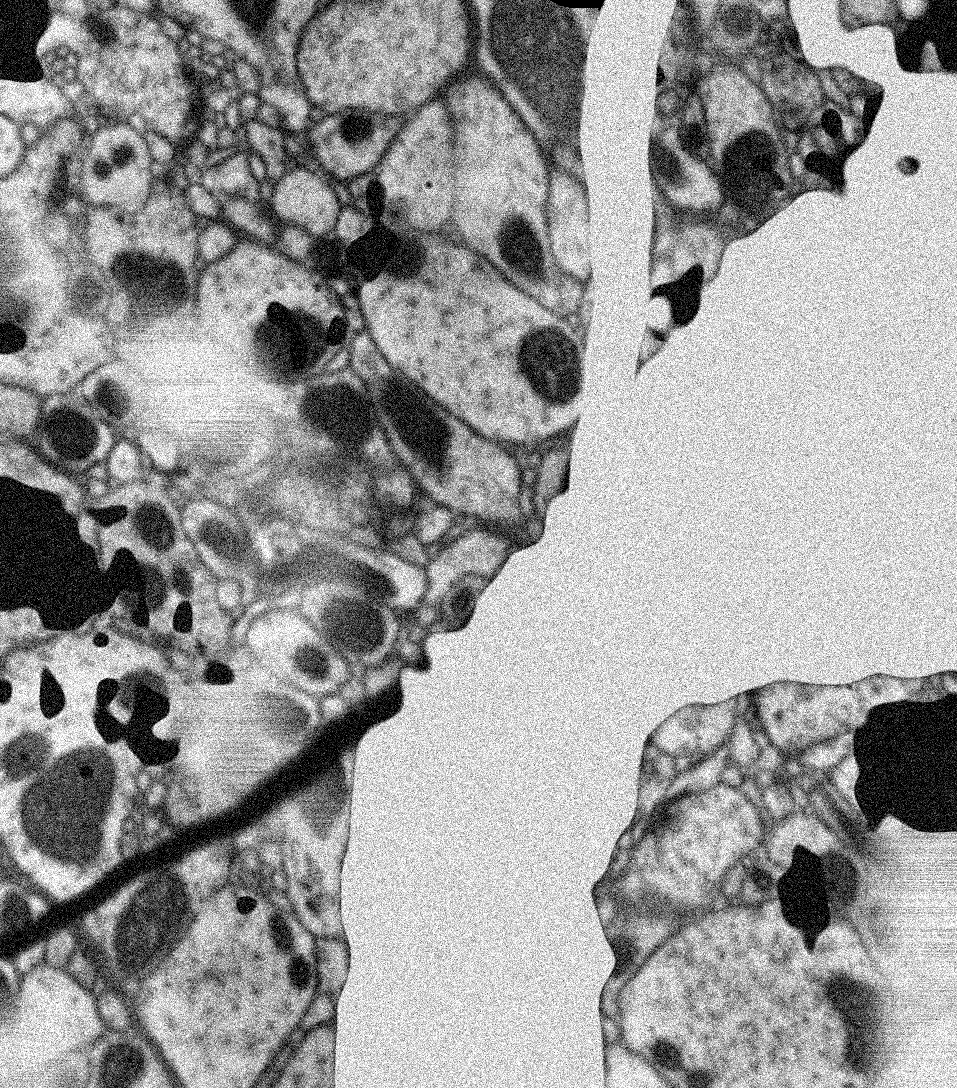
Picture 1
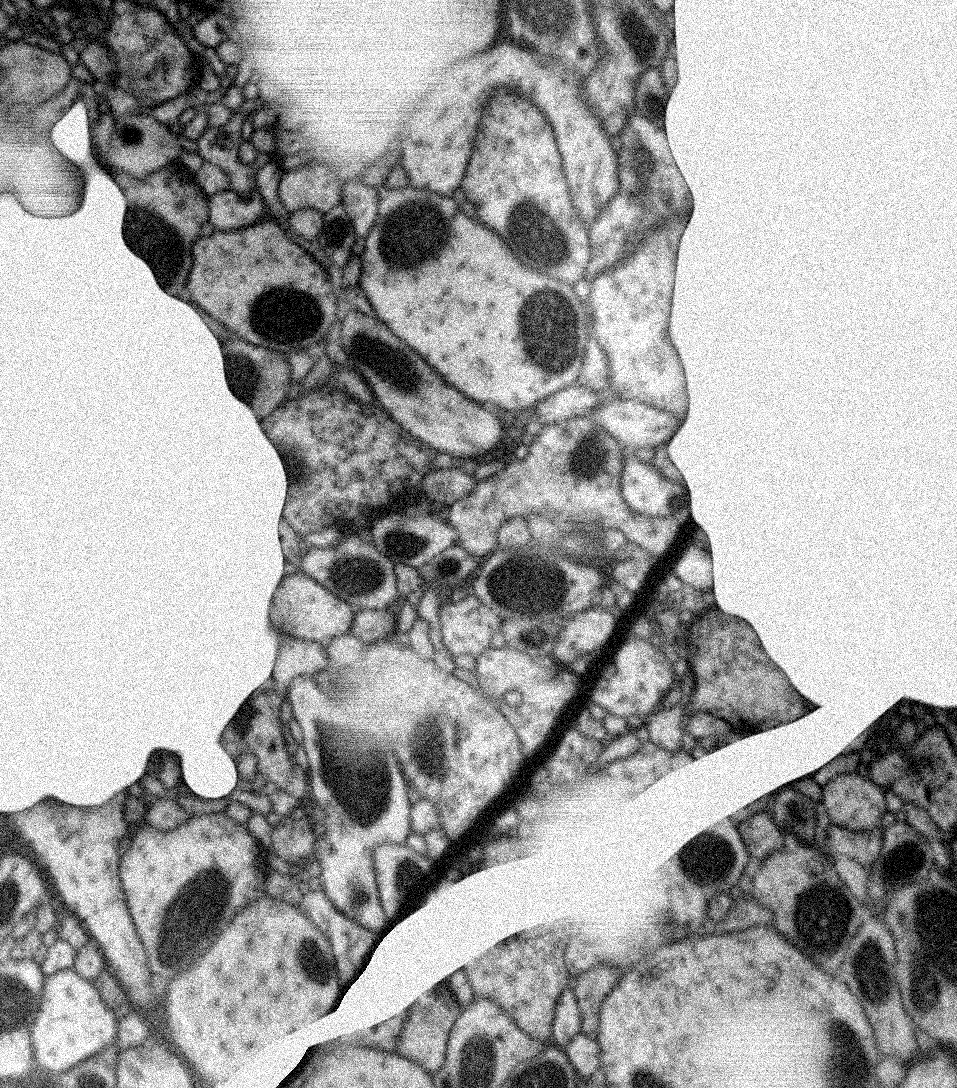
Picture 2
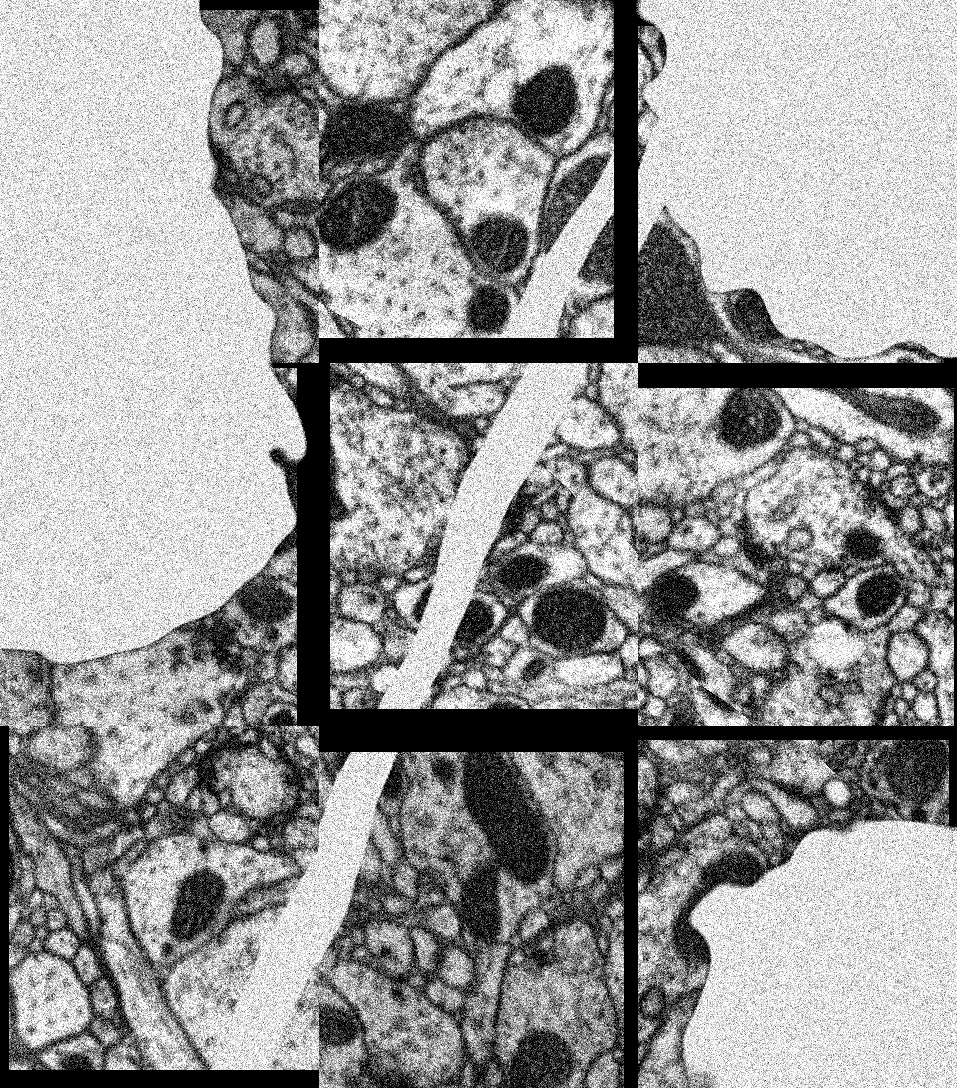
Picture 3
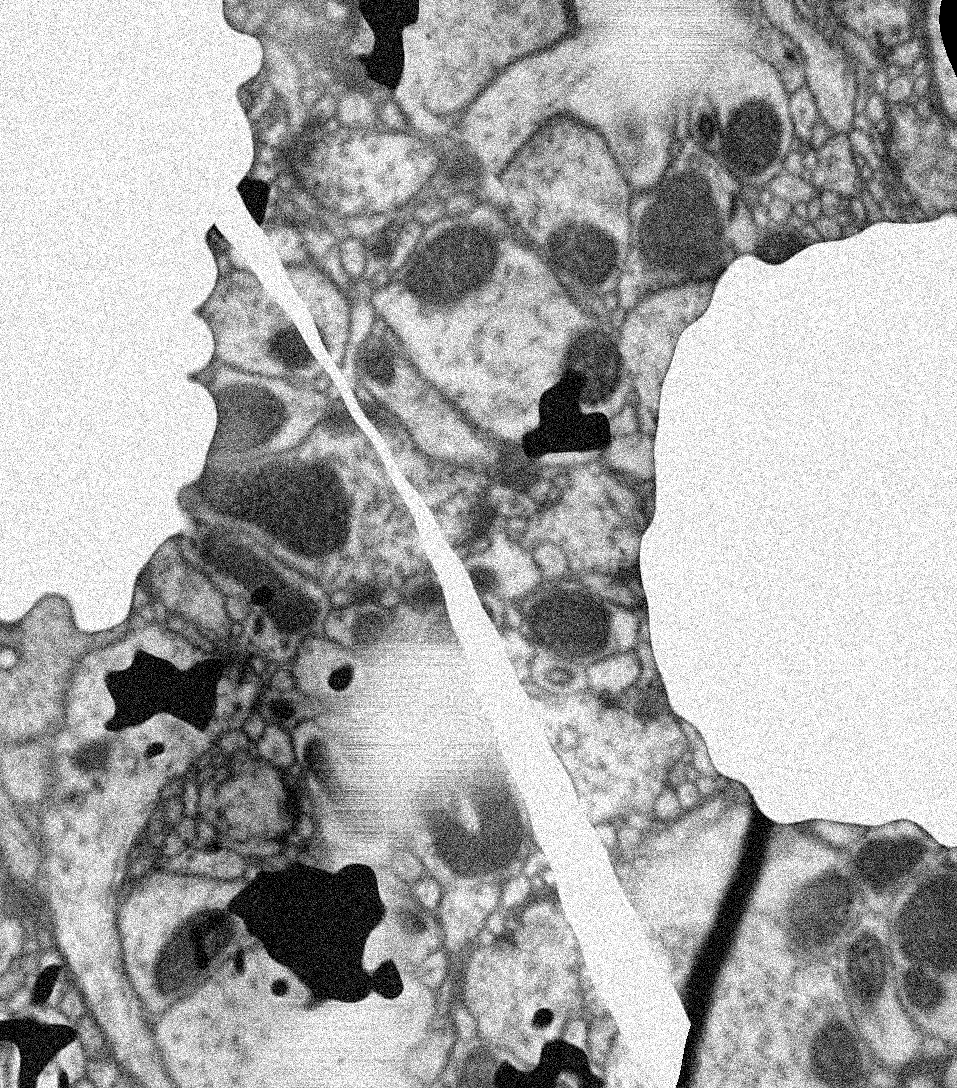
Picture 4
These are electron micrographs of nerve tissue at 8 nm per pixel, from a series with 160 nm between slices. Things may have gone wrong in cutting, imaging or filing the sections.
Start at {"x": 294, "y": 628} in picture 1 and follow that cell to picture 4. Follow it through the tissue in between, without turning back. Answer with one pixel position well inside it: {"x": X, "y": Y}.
{"x": 323, "y": 670}

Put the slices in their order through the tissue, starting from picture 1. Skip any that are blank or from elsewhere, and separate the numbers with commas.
1, 2, 4, 3

